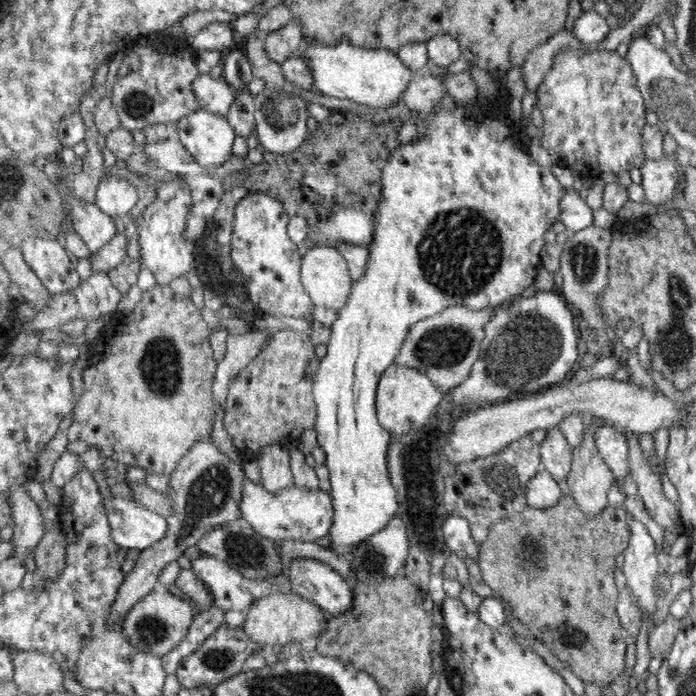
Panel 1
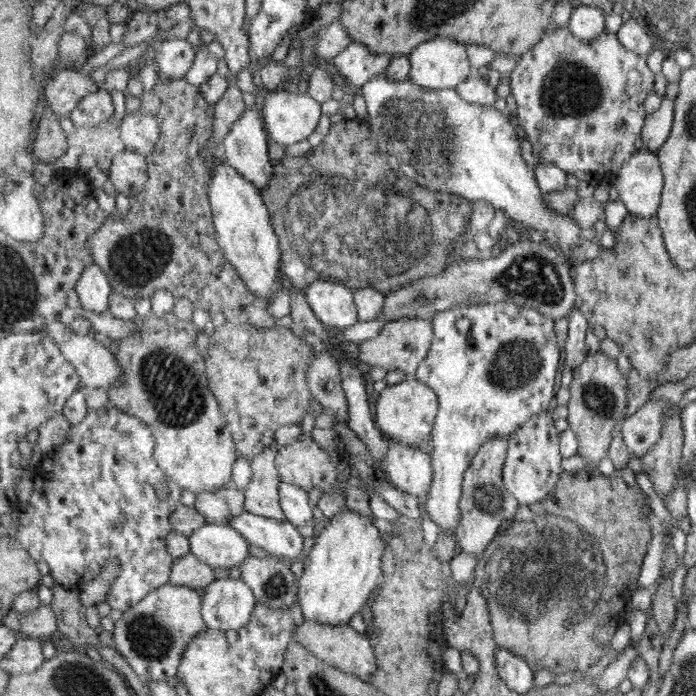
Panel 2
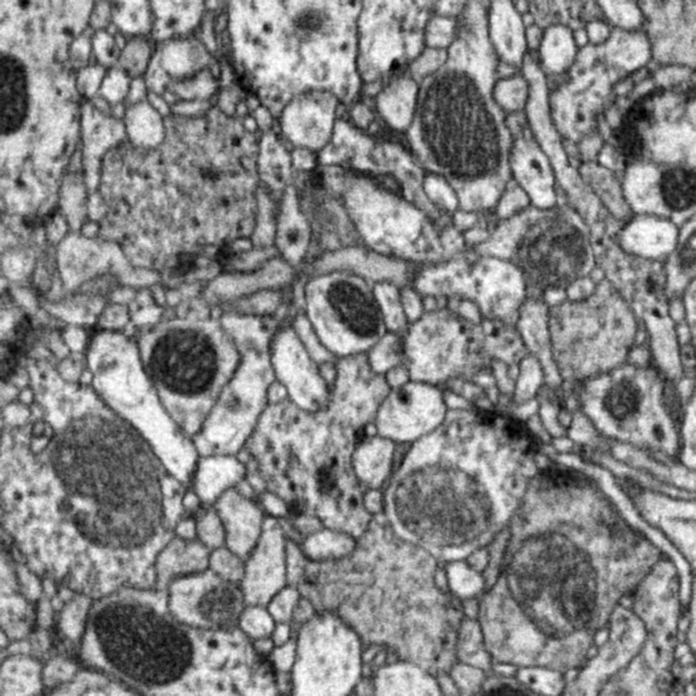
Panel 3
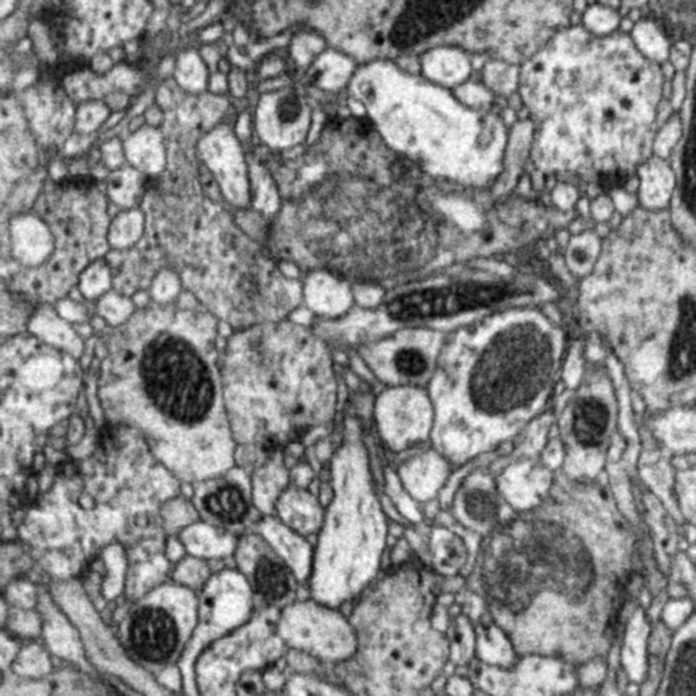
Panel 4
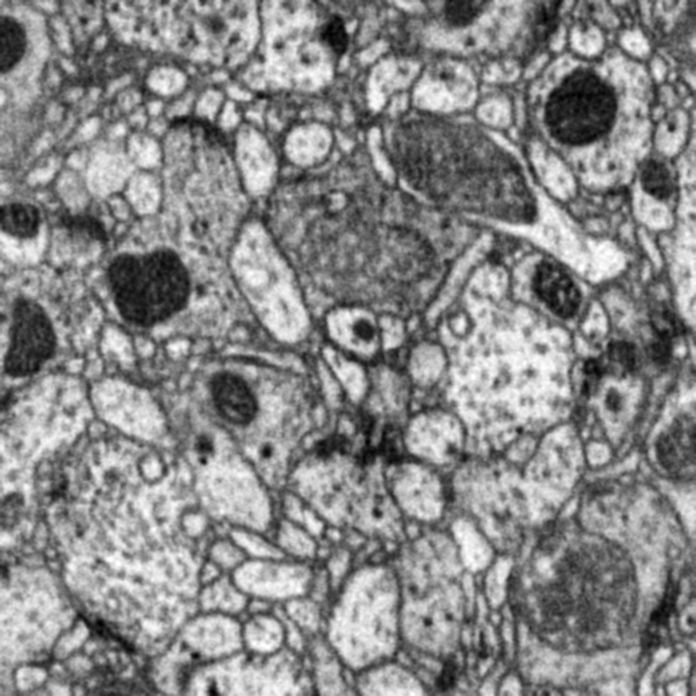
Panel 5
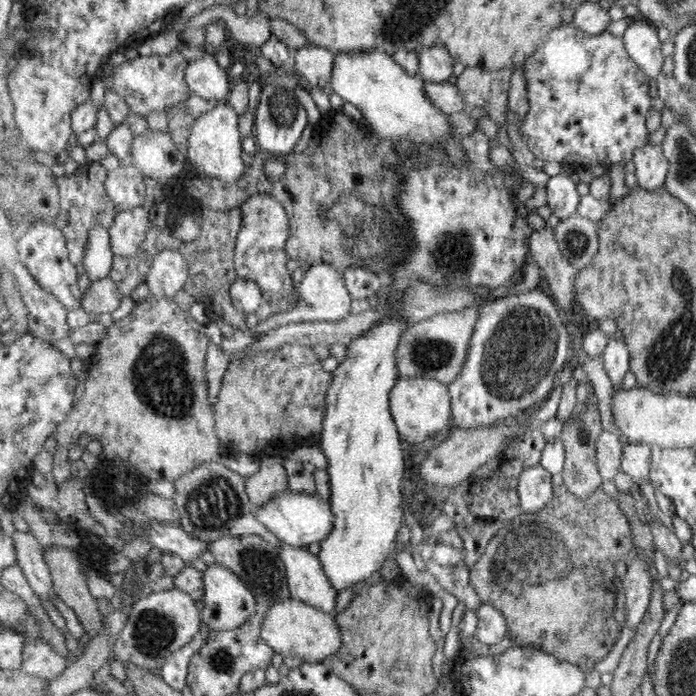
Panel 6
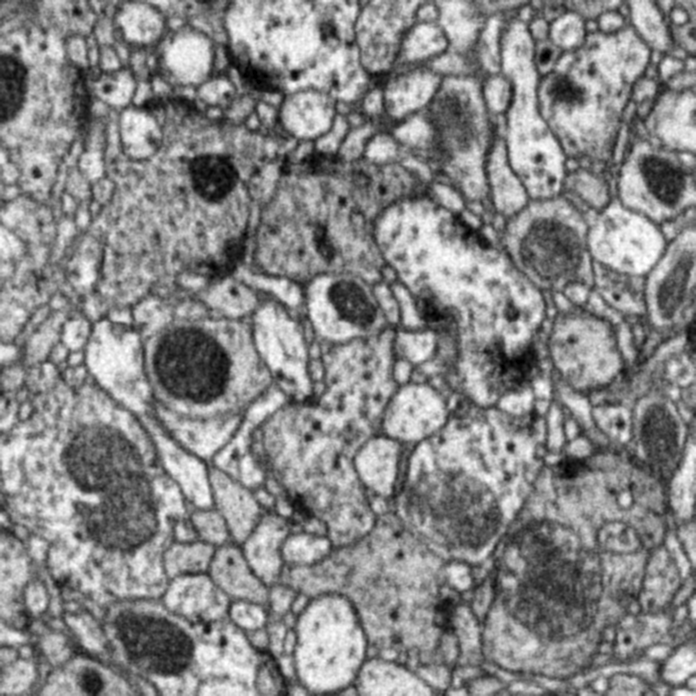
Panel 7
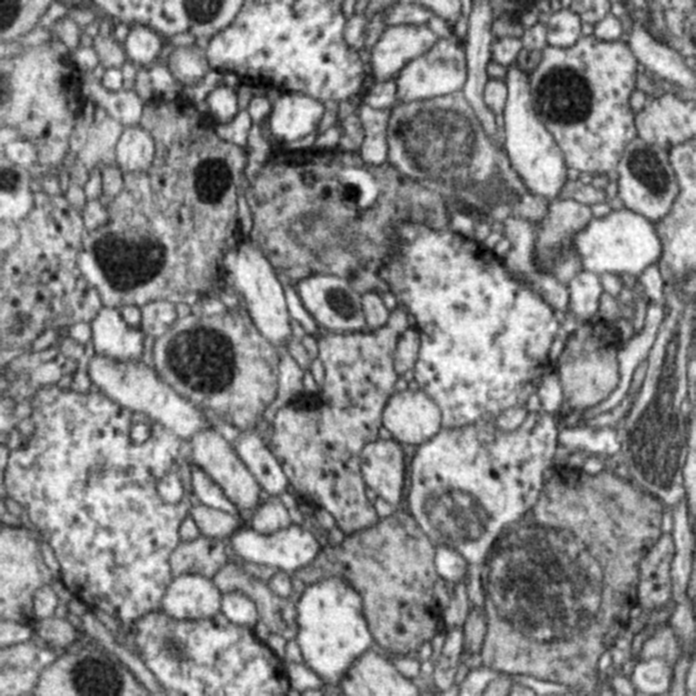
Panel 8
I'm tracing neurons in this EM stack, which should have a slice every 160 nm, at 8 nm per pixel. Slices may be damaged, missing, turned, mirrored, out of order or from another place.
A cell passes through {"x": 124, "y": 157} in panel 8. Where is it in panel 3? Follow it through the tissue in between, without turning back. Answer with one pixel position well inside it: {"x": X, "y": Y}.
{"x": 147, "y": 126}

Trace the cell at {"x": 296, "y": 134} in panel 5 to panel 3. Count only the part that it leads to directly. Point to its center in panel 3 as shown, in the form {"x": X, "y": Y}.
{"x": 309, "y": 122}

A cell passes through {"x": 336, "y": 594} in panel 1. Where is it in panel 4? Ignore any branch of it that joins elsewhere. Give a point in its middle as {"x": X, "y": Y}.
{"x": 293, "y": 547}

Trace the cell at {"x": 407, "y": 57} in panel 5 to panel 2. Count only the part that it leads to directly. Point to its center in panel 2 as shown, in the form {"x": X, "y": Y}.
{"x": 359, "y": 66}

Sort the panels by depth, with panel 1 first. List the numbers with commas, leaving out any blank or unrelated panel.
1, 6, 4, 2, 5, 8, 7, 3

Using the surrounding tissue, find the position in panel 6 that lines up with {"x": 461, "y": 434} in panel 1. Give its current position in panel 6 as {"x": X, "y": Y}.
{"x": 475, "y": 439}

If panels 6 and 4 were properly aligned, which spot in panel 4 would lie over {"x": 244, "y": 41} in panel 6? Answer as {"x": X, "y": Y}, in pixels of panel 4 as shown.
{"x": 243, "y": 45}

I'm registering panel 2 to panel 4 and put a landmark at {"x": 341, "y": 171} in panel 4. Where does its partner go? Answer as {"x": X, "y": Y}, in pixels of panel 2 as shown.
{"x": 341, "y": 170}

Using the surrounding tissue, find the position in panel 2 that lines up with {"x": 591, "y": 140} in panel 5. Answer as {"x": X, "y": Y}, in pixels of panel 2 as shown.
{"x": 580, "y": 124}

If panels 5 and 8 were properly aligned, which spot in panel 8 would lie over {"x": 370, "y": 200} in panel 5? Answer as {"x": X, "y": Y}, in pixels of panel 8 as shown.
{"x": 351, "y": 179}

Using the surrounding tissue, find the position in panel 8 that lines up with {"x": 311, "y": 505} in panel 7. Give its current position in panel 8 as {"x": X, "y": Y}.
{"x": 314, "y": 501}

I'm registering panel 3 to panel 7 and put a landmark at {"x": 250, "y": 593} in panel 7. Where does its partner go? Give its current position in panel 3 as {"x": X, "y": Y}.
{"x": 252, "y": 594}

